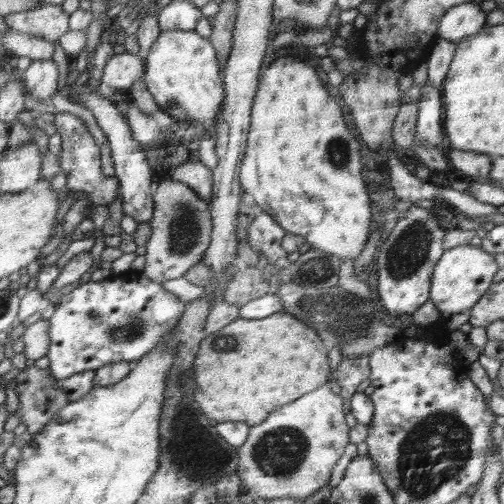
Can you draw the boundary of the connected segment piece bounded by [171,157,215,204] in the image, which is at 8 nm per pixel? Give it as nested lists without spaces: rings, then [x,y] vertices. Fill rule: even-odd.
[[[193,157],[187,162],[180,164],[171,178],[185,182],[200,194],[200,197],[212,204],[214,199],[215,171],[208,168],[204,162]]]

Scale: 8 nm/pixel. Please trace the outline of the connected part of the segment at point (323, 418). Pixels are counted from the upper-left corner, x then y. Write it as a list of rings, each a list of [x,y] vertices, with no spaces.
[[[324,384],[323,387],[306,396],[300,396],[296,404],[278,408],[268,420],[258,426],[250,427],[248,437],[238,447],[238,465],[235,474],[241,478],[245,492],[250,492],[254,497],[270,499],[283,499],[284,497],[294,499],[306,499],[312,496],[318,488],[328,484],[332,476],[332,468],[336,466],[338,458],[344,452],[344,446],[348,444],[348,424],[344,422],[342,410],[344,402],[339,395],[334,394],[331,385]]]

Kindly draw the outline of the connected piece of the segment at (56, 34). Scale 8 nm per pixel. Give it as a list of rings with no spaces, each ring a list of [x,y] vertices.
[[[44,3],[32,10],[5,15],[14,30],[56,43],[71,31],[71,14],[63,5]]]

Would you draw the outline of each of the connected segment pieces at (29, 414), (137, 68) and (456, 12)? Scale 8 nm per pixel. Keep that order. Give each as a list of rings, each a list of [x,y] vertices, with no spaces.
[[[33,365],[21,371],[16,378],[17,392],[22,399],[18,415],[32,436],[35,436],[71,404],[70,398],[60,389],[60,380],[50,368],[40,369]]]
[[[125,52],[112,57],[106,64],[102,76],[102,92],[111,96],[115,91],[129,91],[147,74],[145,56]]]
[[[467,2],[452,7],[442,18],[438,28],[438,38],[458,42],[475,35],[486,23],[487,13],[480,5]]]

